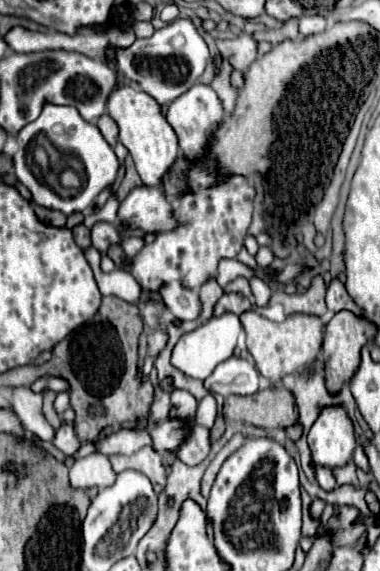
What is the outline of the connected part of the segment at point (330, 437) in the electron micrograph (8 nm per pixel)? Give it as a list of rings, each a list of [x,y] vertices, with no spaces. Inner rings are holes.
[[[341,406],[323,408],[309,436],[313,462],[325,468],[341,468],[353,458],[357,446],[353,424]]]

